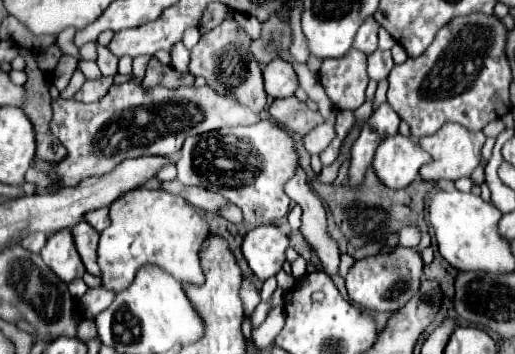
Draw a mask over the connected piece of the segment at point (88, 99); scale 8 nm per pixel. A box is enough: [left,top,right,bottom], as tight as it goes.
[75,77,113,103]

